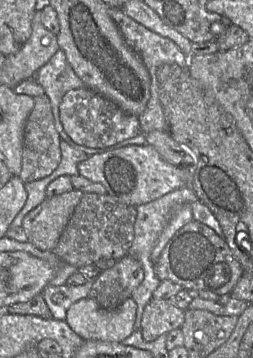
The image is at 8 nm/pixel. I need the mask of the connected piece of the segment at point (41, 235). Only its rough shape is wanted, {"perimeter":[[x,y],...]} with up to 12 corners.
{"perimeter":[[83,192],[46,198],[23,219],[28,241],[53,251]]}

